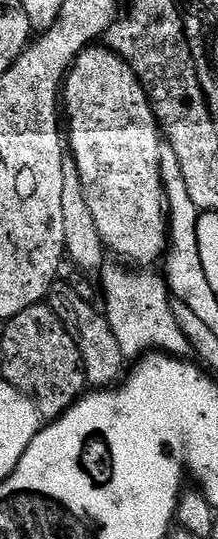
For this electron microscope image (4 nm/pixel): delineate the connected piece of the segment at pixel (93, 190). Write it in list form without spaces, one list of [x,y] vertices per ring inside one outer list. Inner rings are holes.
[[[90,47],[78,55],[73,62],[72,69],[69,70],[63,82],[63,113],[69,116],[69,129],[67,125],[67,149],[71,154],[71,159],[77,164],[79,179],[83,183],[83,195],[87,199],[87,207],[91,207],[91,215],[95,215],[95,227],[99,227],[99,235],[103,239],[106,250],[113,253],[114,258],[128,263],[133,267],[153,267],[153,264],[160,262],[164,258],[169,248],[169,219],[167,216],[167,202],[165,200],[165,182],[163,172],[161,173],[161,145],[163,149],[163,134],[157,124],[157,117],[153,113],[153,105],[149,101],[149,96],[145,94],[145,89],[141,81],[135,75],[135,71],[127,62],[114,53],[108,47]]]

